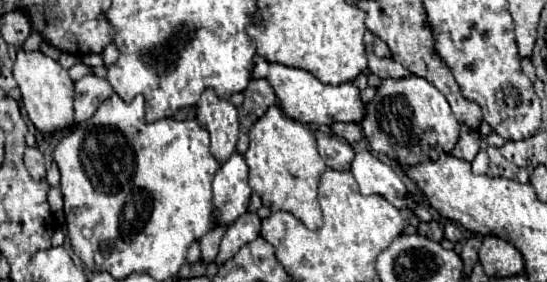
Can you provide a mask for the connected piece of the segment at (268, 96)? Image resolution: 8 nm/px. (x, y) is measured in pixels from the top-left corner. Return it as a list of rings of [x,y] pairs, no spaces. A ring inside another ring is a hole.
[[[265,79],[251,81],[247,89],[243,91],[245,101],[239,109],[239,119],[241,119],[241,133],[239,133],[239,143],[237,143],[237,153],[245,153],[249,145],[249,137],[245,133],[251,129],[251,125],[277,101],[271,85]]]

